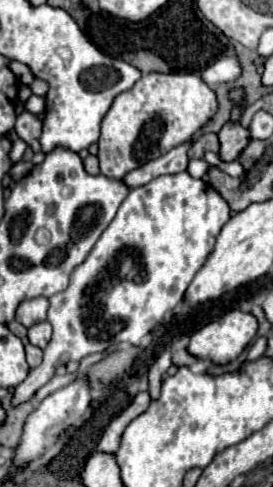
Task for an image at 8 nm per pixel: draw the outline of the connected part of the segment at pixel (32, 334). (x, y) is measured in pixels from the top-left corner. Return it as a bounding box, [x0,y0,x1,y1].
[27,321,51,349]

